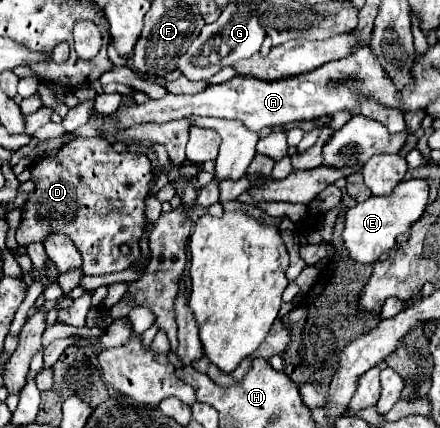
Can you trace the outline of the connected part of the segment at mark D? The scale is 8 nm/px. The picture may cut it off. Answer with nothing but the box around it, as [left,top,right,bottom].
[16,138,152,276]

